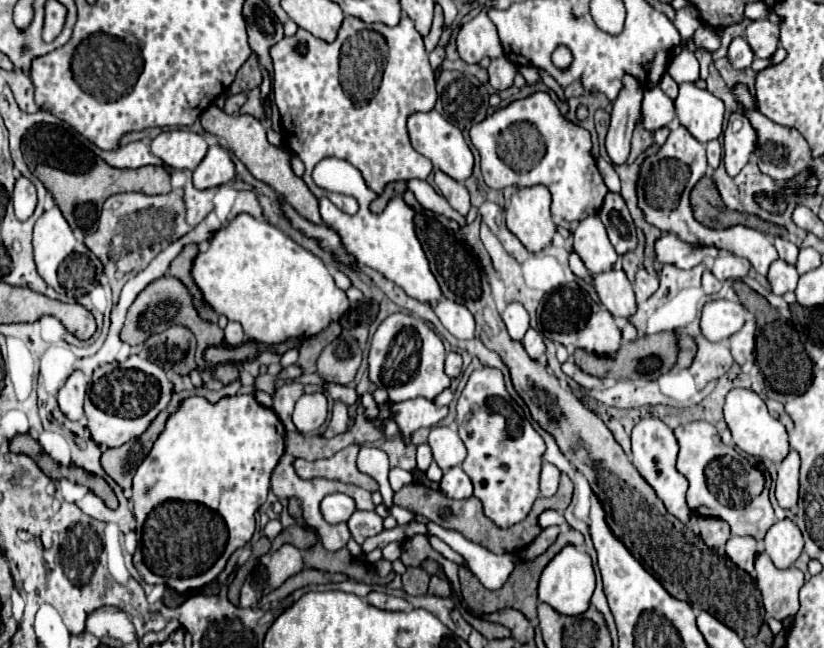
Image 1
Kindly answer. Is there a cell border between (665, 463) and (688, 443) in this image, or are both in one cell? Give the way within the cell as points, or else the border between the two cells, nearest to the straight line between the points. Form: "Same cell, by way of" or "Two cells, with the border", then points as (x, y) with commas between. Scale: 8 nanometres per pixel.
Two cells, with the border (674, 430), (679, 446), (676, 468), (679, 473), (685, 475), (689, 480), (686, 502), (692, 513)

